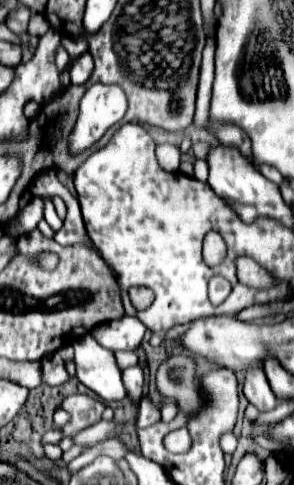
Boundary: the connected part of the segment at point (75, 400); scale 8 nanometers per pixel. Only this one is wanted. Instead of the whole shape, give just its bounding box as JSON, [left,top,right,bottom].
[62,394,104,436]

